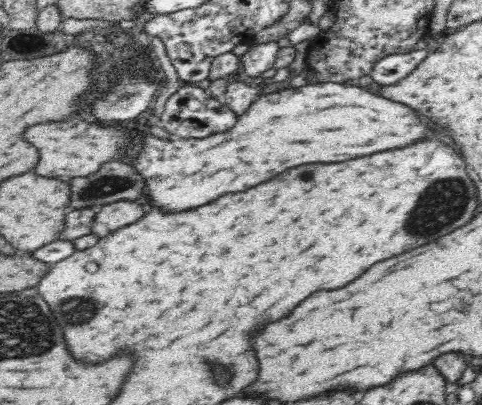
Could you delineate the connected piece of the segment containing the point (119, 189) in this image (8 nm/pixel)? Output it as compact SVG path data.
M109 163L97 175L71 181L71 207L77 209L95 205L95 209L99 210L108 203L128 199L150 208L153 198L145 194L145 185L145 177L131 163Z

